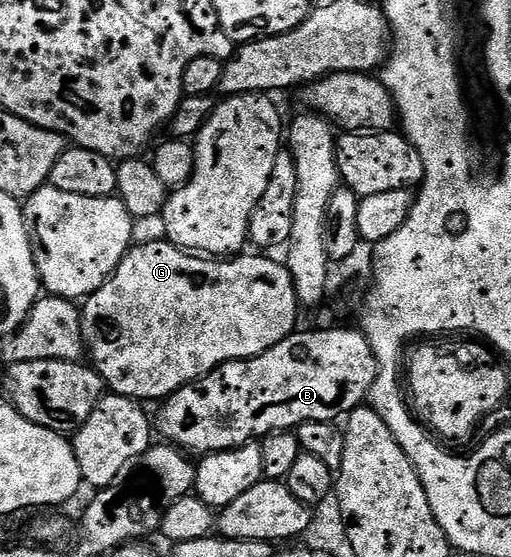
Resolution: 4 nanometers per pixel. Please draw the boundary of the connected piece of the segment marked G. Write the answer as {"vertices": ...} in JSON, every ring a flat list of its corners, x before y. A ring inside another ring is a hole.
{"vertices":[[166,241,160,243,143,243,132,246,127,255,117,265,114,273,106,279,92,295,88,295,81,307,81,330,85,344,86,354,89,356,90,366,95,368,104,384,114,394,124,395,130,399,160,399,164,400,174,391,181,390,185,385,202,379,203,376,214,371,223,363,231,363,234,359,252,359,255,355,260,355,269,350,273,345,277,345,285,336,292,334,296,330,295,322,299,319,301,304,299,298,295,296,293,289,293,277,287,271,282,262,274,263,271,259,266,259,266,254,251,253,247,255,240,253,234,257,200,257,195,253,188,253,182,247,174,247]]}

